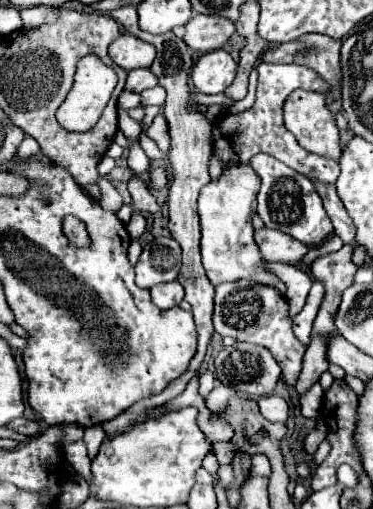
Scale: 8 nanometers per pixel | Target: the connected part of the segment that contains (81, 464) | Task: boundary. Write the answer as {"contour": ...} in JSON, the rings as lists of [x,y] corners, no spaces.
{"contour":[[[83,440],[67,445],[64,448],[64,456],[73,466],[77,475],[86,479],[91,478],[91,460],[88,457],[87,448]]]}

